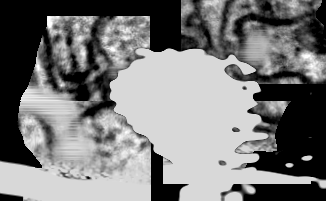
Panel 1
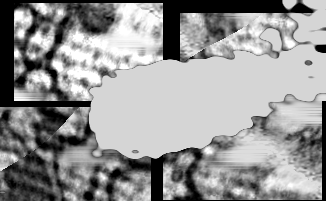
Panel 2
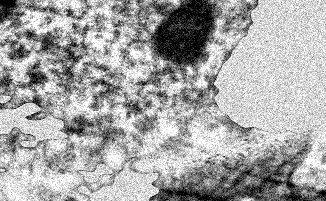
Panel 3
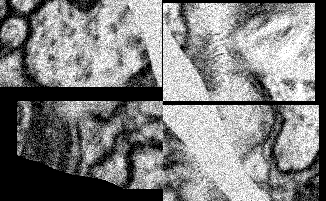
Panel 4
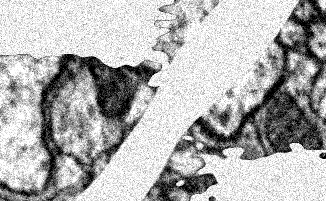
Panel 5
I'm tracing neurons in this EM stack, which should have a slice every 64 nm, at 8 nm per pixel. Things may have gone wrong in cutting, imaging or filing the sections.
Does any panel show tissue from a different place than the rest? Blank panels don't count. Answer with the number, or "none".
3

